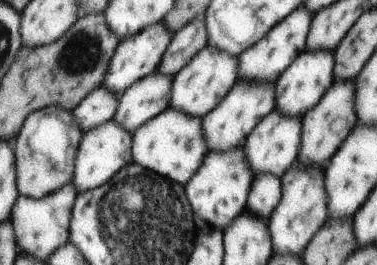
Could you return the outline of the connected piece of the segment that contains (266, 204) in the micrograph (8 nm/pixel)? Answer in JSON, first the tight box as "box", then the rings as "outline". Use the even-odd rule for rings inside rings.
{"box":[245,174,280,220],"outline":[[[259,174],[254,177],[246,200],[245,210],[261,220],[267,220],[280,198],[280,178],[273,174]]]}

